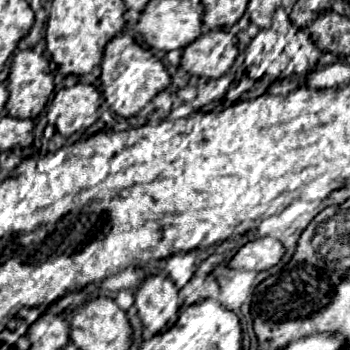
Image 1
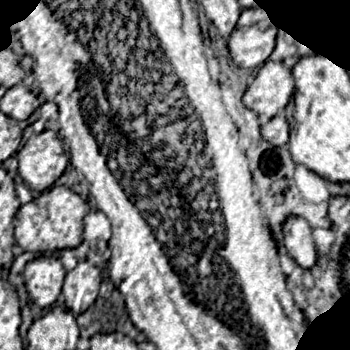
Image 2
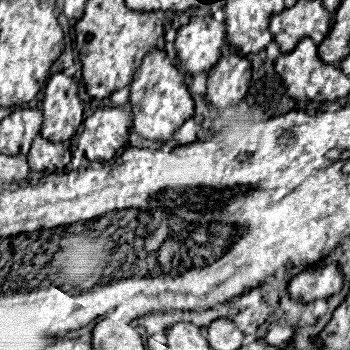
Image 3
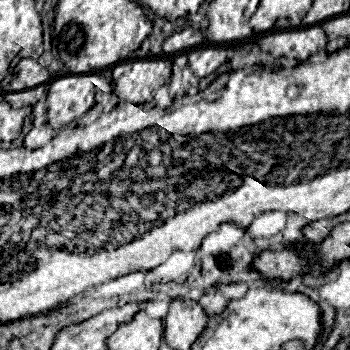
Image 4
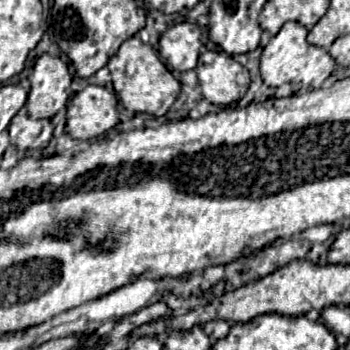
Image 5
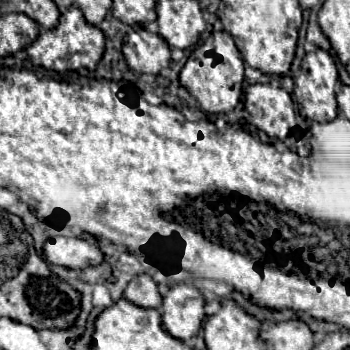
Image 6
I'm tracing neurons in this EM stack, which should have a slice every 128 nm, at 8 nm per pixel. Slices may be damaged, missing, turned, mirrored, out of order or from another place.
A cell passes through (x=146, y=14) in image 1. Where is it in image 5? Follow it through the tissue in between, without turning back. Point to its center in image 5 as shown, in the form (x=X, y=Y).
(x=180, y=45)

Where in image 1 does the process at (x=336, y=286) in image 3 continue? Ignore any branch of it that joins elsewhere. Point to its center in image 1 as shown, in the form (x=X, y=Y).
(x=257, y=255)

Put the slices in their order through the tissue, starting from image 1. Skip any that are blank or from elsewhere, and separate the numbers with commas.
1, 6, 3, 2, 4, 5

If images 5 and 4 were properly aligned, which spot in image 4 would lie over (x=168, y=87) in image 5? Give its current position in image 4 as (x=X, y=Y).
(x=161, y=70)

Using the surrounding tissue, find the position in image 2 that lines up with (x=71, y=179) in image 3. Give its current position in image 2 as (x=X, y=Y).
(x=54, y=102)

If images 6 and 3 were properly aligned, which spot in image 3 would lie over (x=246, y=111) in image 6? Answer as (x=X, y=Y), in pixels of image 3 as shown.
(x=125, y=136)

